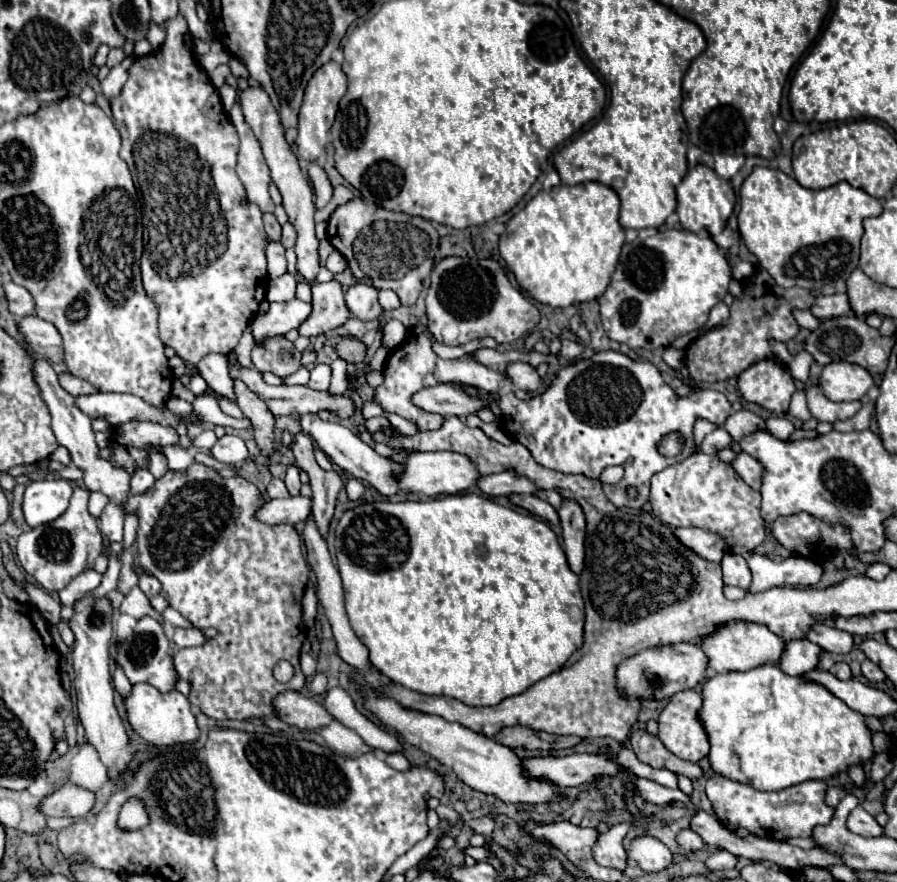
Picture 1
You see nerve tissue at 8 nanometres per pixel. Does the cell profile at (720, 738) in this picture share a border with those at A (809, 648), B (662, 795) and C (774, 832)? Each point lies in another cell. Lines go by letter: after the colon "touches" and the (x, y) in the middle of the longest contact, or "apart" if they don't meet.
A: touches (787, 674)
B: apart
C: touches (768, 790)

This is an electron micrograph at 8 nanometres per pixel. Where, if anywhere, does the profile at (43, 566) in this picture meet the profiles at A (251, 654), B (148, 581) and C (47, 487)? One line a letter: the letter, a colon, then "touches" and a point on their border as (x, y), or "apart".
A: touches (85, 487)
B: apart
C: touches (61, 513)

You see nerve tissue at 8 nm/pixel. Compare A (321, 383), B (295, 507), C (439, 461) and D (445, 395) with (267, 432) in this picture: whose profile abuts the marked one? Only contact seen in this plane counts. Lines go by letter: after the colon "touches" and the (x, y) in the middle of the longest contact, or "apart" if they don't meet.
A: apart
B: apart
C: apart
D: apart

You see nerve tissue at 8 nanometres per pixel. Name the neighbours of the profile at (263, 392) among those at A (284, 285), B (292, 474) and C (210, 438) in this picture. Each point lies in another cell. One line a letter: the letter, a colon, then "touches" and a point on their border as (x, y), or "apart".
A: apart
B: apart
C: apart

